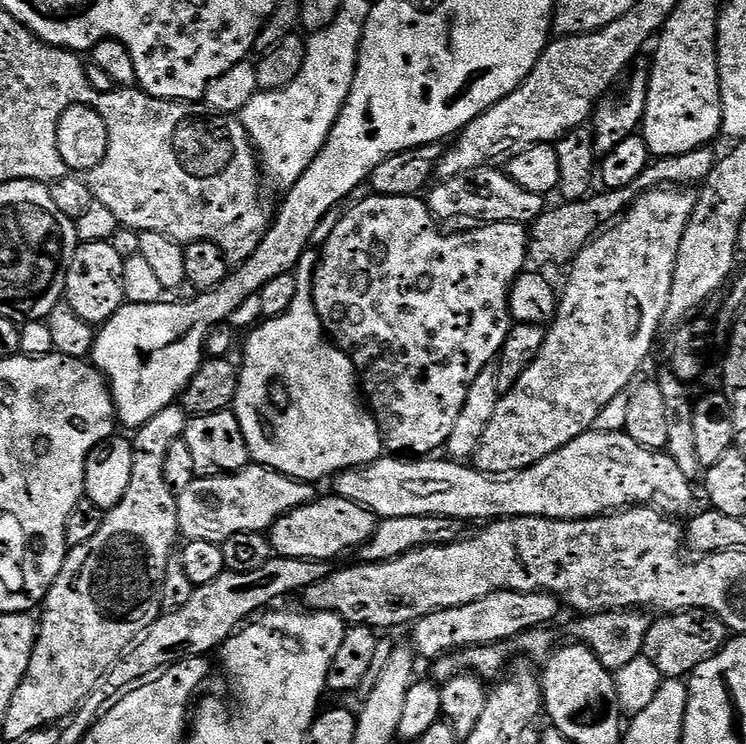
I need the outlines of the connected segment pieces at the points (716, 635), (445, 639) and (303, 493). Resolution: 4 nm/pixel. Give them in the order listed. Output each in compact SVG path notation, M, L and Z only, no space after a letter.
M673 612L660 614L649 623L644 635L643 656L658 666L661 677L687 678L702 662L715 656L730 639L728 628L709 612Z
M491 592L466 606L440 608L415 621L410 628L410 644L417 657L435 658L478 644L512 642L531 628L551 625L559 608L562 608L561 601L546 592Z
M249 466L228 476L201 476L176 497L180 536L219 545L230 534L267 533L279 516L317 499L318 492L312 488L307 480L295 480L263 466Z

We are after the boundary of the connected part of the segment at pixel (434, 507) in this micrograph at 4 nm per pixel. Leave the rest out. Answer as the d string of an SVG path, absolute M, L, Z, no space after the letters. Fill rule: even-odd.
M599 430L583 432L578 438L566 442L566 446L554 450L554 454L546 454L546 458L534 462L534 466L526 466L517 472L509 472L506 476L495 476L489 472L479 472L474 466L469 466L464 462L457 462L451 458L443 458L444 460L432 459L436 458L397 458L392 454L384 454L381 455L379 460L375 460L373 464L363 464L360 468L348 468L344 472L336 473L330 480L330 484L332 484L331 491L342 498L353 500L363 508L370 509L376 517L385 520L390 518L414 518L415 516L448 516L452 520L461 522L467 522L467 520L491 522L493 520L502 520L509 516L541 516L551 520L588 520L591 516L603 516L609 512L633 506L648 506L653 502L668 514L677 514L676 512L680 512L683 508L688 508L692 504L693 481L686 474L682 474L682 470L678 470L678 465L674 463L674 458L670 458L667 451L638 446L638 442L634 442L634 438L630 438L625 432L602 432Z

